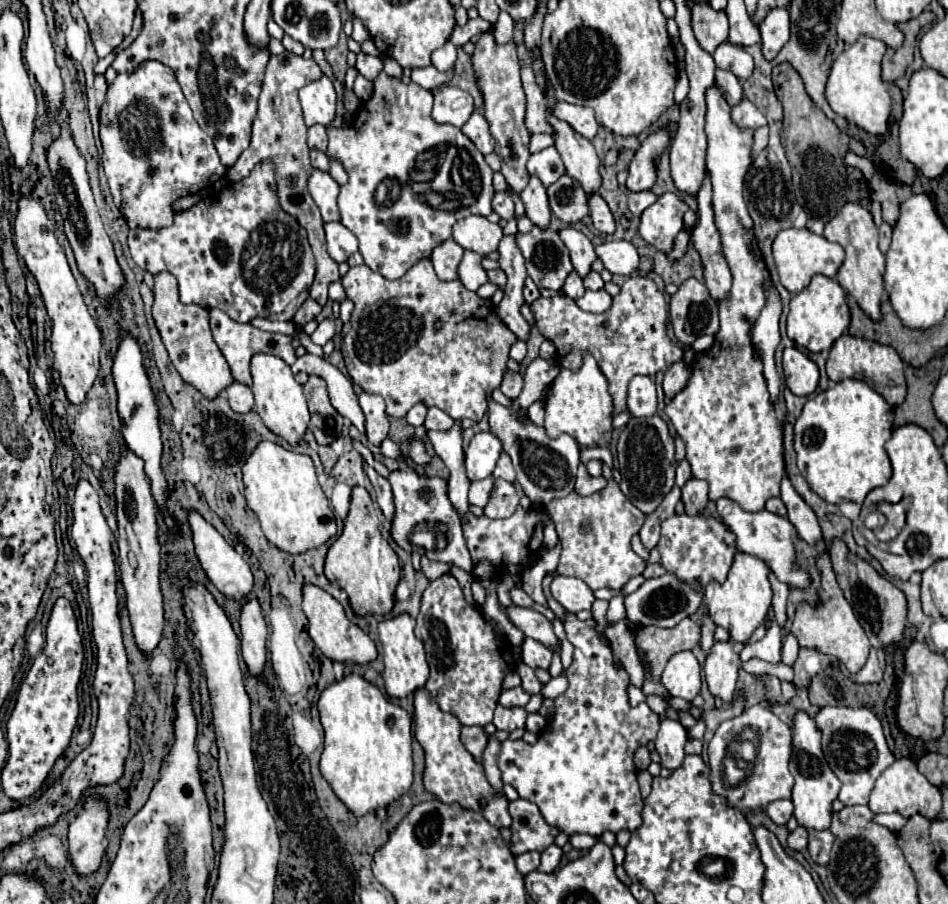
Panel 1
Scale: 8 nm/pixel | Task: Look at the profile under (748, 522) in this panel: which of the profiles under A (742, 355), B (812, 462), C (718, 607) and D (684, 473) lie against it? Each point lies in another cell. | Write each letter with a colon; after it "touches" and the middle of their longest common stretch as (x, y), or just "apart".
A: touches (739, 505)
B: apart
C: touches (758, 557)
D: apart

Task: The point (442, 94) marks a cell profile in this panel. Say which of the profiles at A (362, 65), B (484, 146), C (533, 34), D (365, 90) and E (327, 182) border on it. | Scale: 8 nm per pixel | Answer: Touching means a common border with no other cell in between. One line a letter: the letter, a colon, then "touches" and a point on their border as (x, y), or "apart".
A: apart
B: touches (466, 120)
C: apart
D: apart
E: apart

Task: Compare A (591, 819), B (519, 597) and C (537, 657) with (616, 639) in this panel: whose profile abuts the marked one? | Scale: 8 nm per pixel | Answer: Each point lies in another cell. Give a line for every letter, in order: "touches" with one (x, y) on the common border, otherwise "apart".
A: touches (611, 650)
B: apart
C: apart

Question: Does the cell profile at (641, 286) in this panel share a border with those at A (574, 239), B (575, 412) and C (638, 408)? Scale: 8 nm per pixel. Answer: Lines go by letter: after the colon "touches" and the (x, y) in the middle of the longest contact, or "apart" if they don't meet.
A: apart
B: touches (600, 371)
C: touches (628, 384)

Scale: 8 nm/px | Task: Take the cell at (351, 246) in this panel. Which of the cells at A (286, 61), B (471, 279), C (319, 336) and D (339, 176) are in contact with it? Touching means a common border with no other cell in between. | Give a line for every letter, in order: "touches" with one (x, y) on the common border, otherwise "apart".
A: touches (326, 246)
B: apart
C: apart
D: apart

